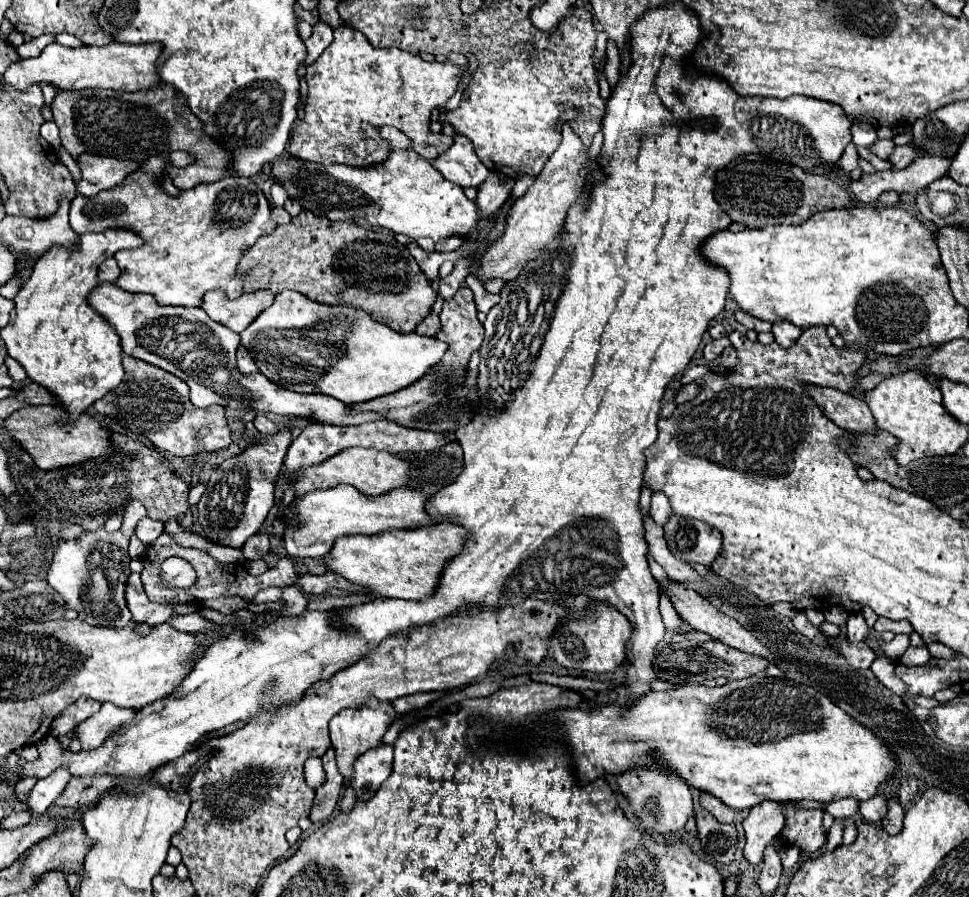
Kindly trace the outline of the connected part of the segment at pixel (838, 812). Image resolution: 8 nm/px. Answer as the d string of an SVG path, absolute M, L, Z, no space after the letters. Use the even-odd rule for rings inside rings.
M854 798L834 800L824 806L824 812L832 814L832 818L850 818L858 812L858 800L854 800Z

